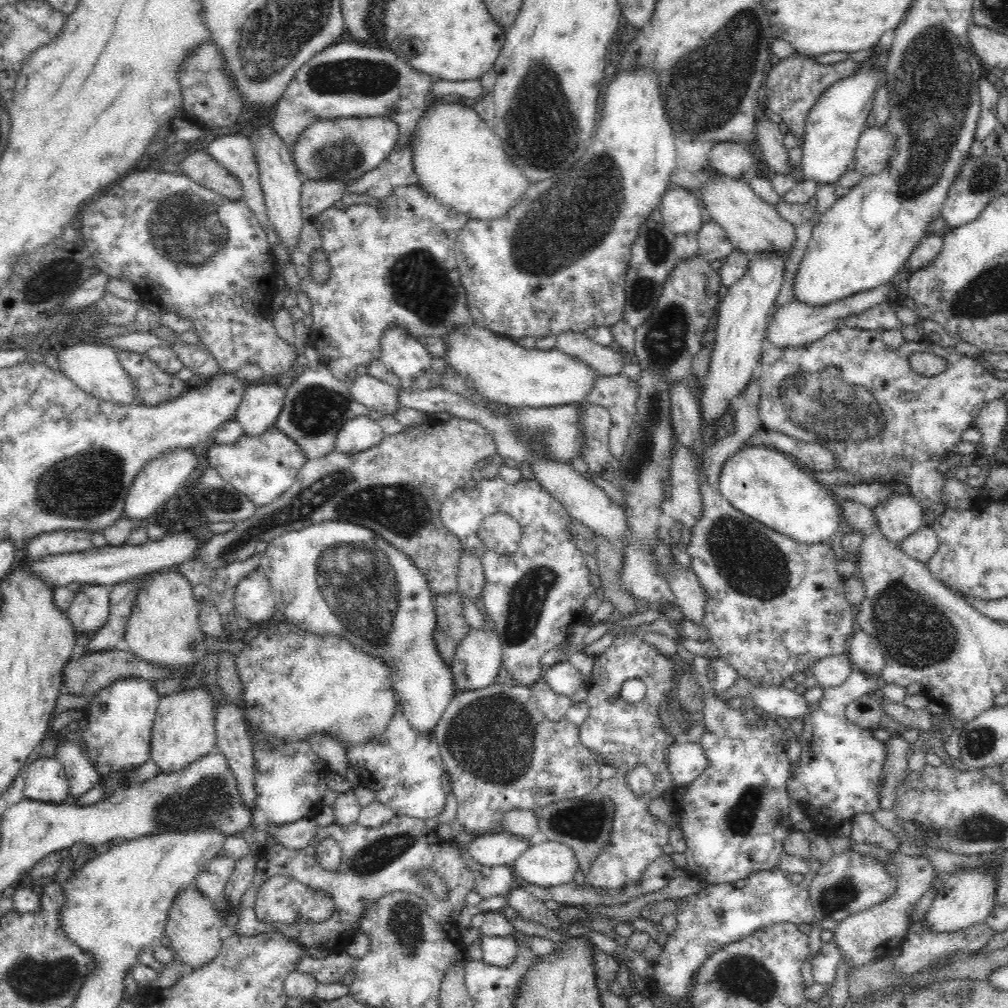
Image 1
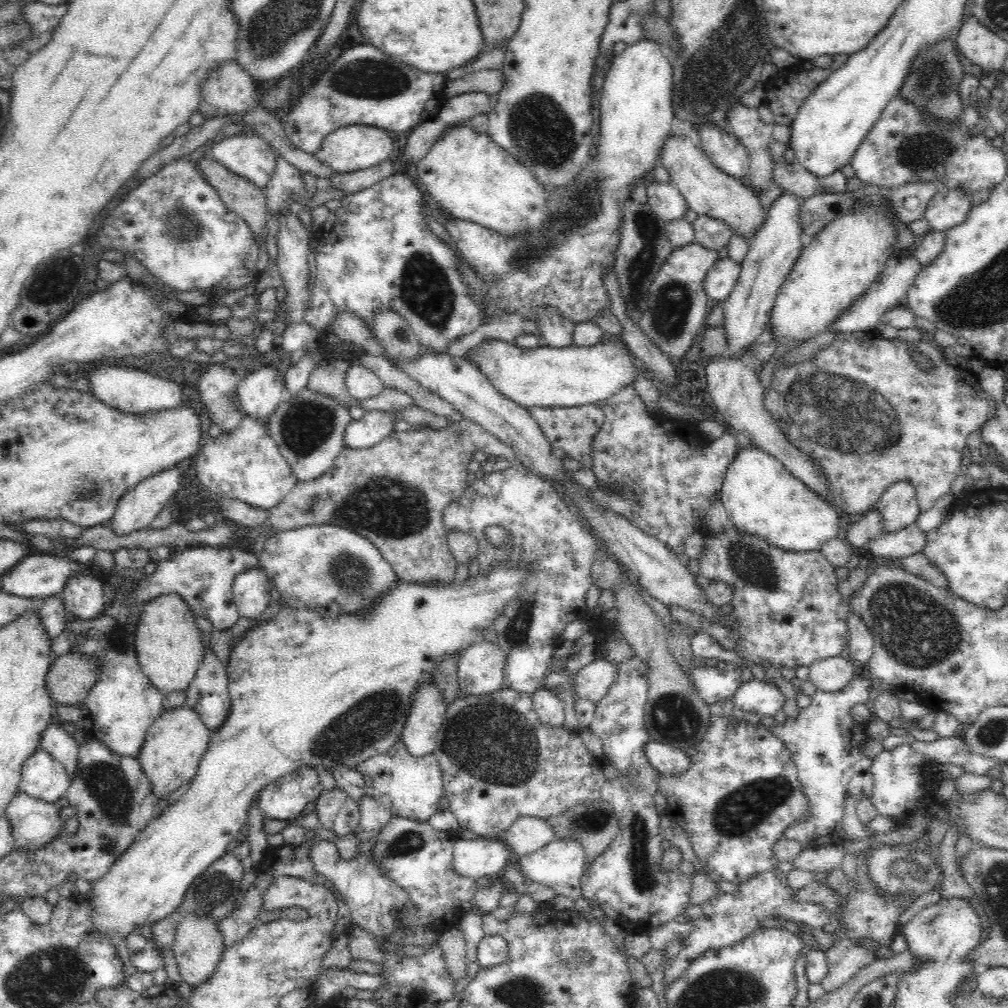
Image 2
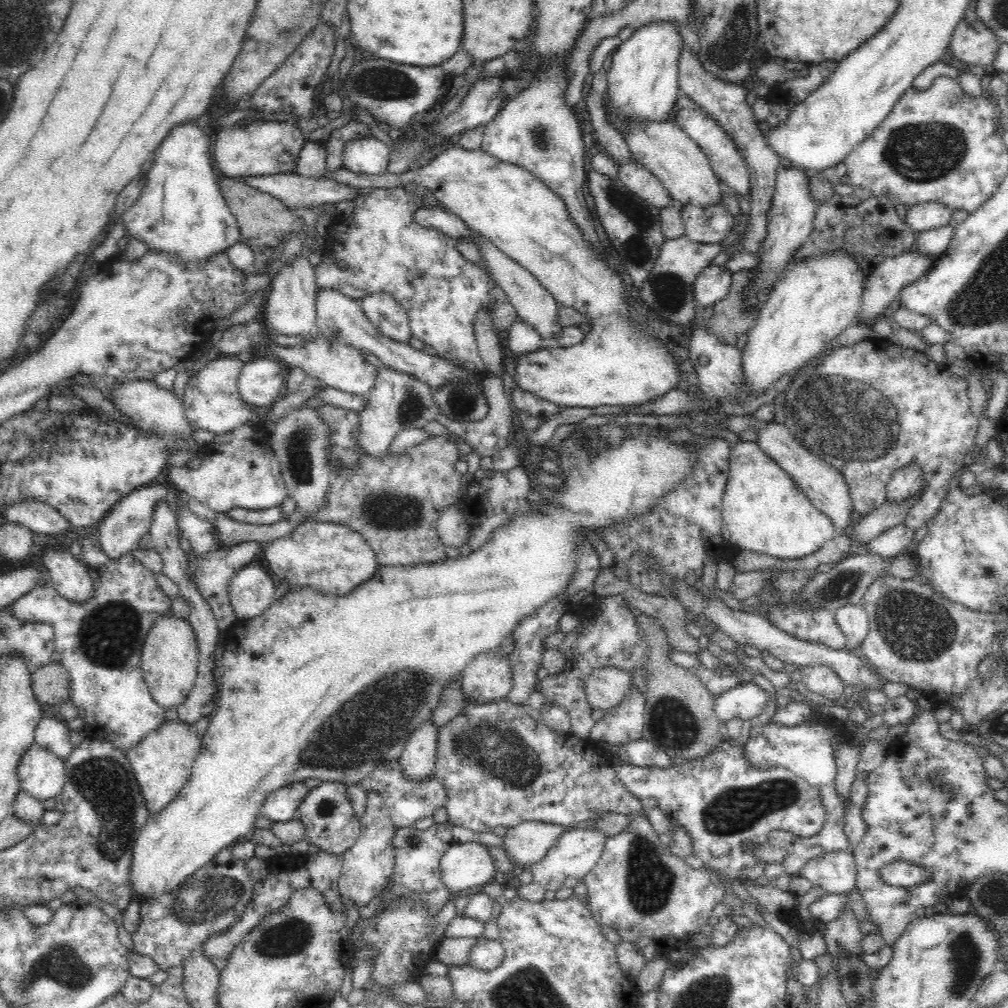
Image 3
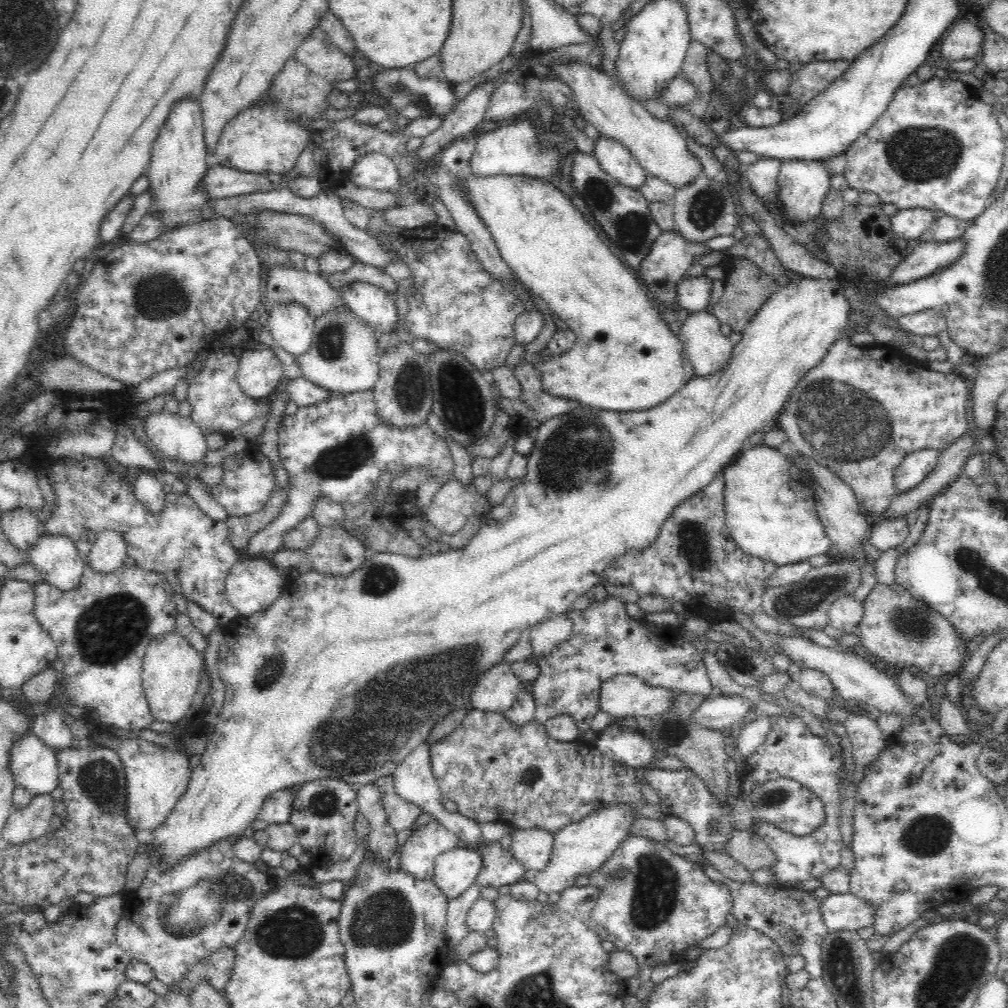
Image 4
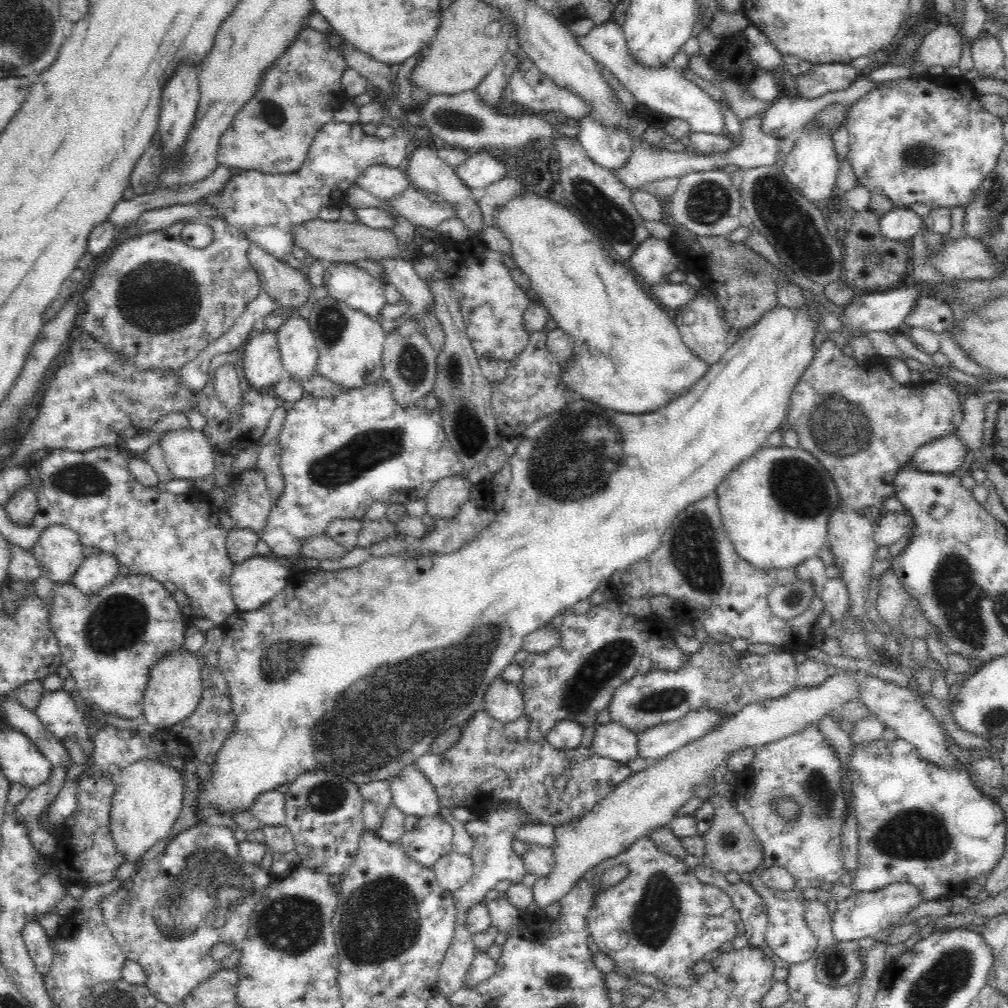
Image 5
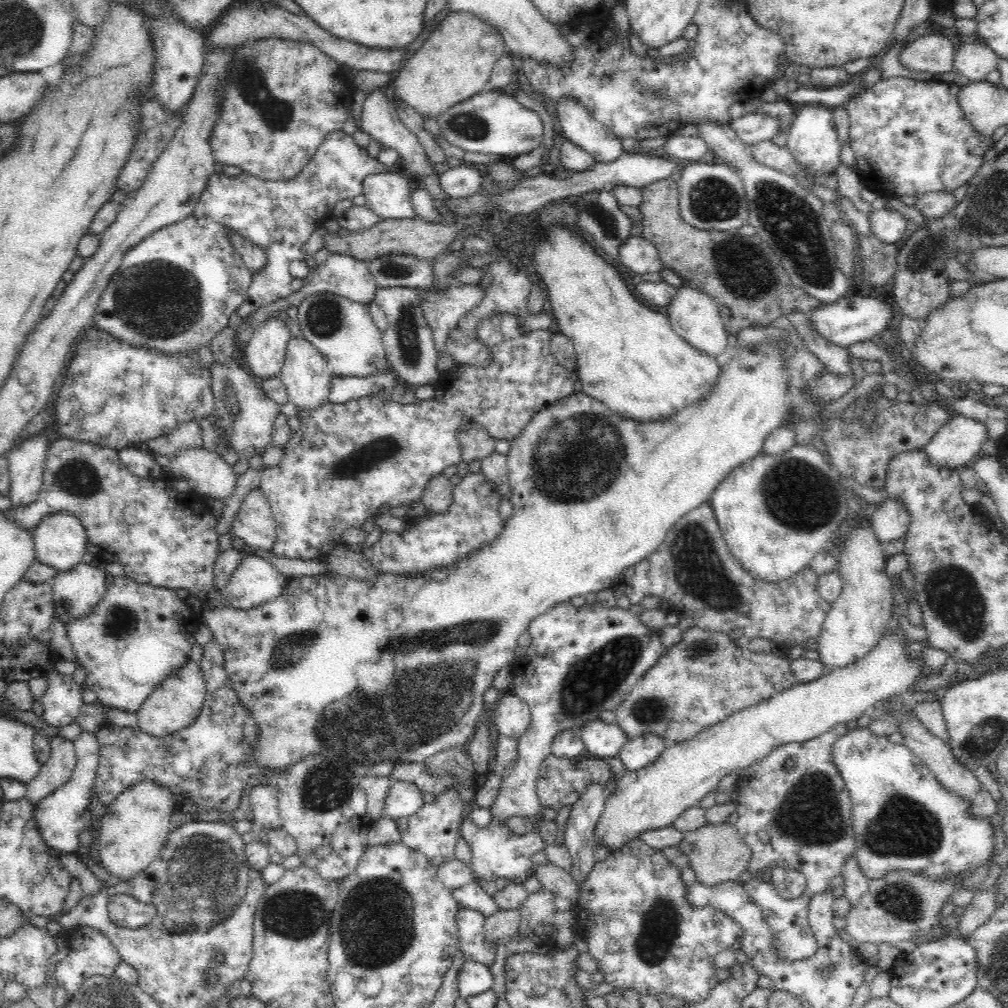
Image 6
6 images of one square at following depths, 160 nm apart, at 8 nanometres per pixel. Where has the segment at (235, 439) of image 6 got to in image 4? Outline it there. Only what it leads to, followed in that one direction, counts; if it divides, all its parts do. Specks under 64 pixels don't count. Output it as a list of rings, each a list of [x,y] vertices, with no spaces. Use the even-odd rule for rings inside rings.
[[[223,348],[218,351],[211,350],[200,372],[189,382],[185,398],[192,405],[190,418],[202,434],[222,434],[224,438],[229,439],[233,430],[250,423],[257,416],[270,414],[270,404],[246,396],[237,381],[238,369],[239,359],[231,351],[226,352]]]

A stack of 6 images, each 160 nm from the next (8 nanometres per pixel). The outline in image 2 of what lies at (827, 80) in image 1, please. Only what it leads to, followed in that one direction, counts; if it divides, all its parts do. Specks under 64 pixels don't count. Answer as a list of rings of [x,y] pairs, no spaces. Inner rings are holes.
[[[834,55],[832,63],[827,68],[794,70],[788,75],[787,84],[778,84],[774,88],[768,88],[764,104],[773,113],[774,124],[789,125],[802,107],[804,100],[812,94],[812,91],[844,63],[844,57]]]

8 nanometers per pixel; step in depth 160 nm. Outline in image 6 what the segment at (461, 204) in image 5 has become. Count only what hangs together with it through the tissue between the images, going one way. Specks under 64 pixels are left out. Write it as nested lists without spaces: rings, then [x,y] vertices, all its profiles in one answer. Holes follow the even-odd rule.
[[[376,88],[367,95],[363,104],[361,130],[366,132],[374,141],[380,142],[383,148],[393,148],[401,156],[401,164],[410,170],[415,176],[426,176],[432,174],[432,163],[426,157],[426,153],[420,147],[420,143],[410,132],[406,125],[400,121],[398,111],[391,100],[389,88]]]

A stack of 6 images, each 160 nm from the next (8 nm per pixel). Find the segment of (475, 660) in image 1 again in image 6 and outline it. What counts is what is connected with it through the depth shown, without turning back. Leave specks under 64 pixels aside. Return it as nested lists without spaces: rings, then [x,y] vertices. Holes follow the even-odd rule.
[[[506,694],[492,712],[500,736],[519,741],[530,728],[531,710],[518,696]]]

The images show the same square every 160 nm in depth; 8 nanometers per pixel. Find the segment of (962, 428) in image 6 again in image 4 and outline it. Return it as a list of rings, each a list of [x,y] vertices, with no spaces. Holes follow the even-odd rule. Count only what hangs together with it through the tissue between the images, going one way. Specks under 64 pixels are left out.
[[[923,449],[906,456],[906,459],[902,460],[902,464],[893,474],[896,493],[904,493],[919,486],[928,477],[928,474],[938,466],[940,453],[934,449]]]

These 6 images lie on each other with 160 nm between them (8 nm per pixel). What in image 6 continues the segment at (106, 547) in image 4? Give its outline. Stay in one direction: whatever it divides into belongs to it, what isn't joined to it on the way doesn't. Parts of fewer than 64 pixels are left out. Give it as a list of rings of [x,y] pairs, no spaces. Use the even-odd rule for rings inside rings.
[[[80,561],[49,581],[53,589],[53,613],[64,625],[86,616],[105,596],[107,573],[104,564]]]

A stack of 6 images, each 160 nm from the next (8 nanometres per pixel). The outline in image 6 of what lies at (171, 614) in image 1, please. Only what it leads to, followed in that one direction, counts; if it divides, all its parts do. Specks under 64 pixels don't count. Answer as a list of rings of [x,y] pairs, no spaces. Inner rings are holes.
[[[186,661],[175,673],[170,673],[166,680],[154,687],[146,702],[136,712],[137,728],[153,738],[164,739],[192,726],[202,710],[206,691],[199,663]]]

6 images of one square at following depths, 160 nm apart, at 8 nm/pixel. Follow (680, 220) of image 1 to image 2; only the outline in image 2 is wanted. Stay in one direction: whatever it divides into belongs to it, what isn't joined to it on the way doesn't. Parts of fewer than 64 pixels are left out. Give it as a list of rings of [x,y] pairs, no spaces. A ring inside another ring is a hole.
[[[648,178],[644,183],[647,203],[663,221],[680,220],[684,216],[688,205],[674,184],[652,178]]]

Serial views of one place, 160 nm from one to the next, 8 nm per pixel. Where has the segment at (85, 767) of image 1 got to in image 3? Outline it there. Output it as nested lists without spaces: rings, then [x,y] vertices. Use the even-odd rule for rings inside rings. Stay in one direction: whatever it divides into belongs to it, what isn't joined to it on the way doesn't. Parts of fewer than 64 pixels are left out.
[[[44,716],[34,731],[35,743],[64,760],[72,752],[70,731],[66,723],[55,717]]]

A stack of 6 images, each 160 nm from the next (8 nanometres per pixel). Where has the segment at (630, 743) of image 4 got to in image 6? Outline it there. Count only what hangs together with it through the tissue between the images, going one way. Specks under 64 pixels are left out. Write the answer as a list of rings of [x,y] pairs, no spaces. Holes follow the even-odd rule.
[[[600,718],[585,722],[577,731],[586,753],[595,758],[618,756],[618,750],[629,740],[615,722],[608,724]]]

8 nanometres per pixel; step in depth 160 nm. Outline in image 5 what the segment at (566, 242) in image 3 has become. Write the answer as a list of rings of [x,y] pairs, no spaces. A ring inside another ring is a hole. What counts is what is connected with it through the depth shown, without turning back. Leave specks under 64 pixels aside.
[[[527,193],[514,196],[509,200],[500,210],[495,218],[495,227],[499,228],[502,233],[507,236],[507,239],[512,245],[512,254],[509,257],[509,262],[513,266],[518,266],[530,280],[530,286],[534,289],[534,292],[538,294],[540,303],[546,307],[546,310],[550,313],[552,320],[556,322],[557,328],[562,329],[568,333],[574,339],[573,355],[570,360],[563,365],[563,373],[561,381],[570,389],[576,392],[577,395],[581,395],[603,406],[605,409],[616,410],[616,412],[624,412],[626,414],[644,414],[649,412],[656,412],[659,408],[666,406],[671,400],[678,398],[684,394],[689,388],[692,388],[708,370],[710,364],[704,362],[698,358],[681,339],[679,330],[674,325],[674,320],[671,316],[666,314],[667,310],[664,310],[664,306],[661,306],[656,299],[654,299],[648,292],[647,288],[640,282],[636,282],[636,274],[631,270],[624,262],[619,260],[613,260],[610,258],[610,254],[601,244],[598,237],[595,237],[589,229],[586,229],[586,225],[580,221],[574,214],[570,213],[571,208],[567,204],[556,201],[550,201],[547,197],[540,196],[538,194]]]

